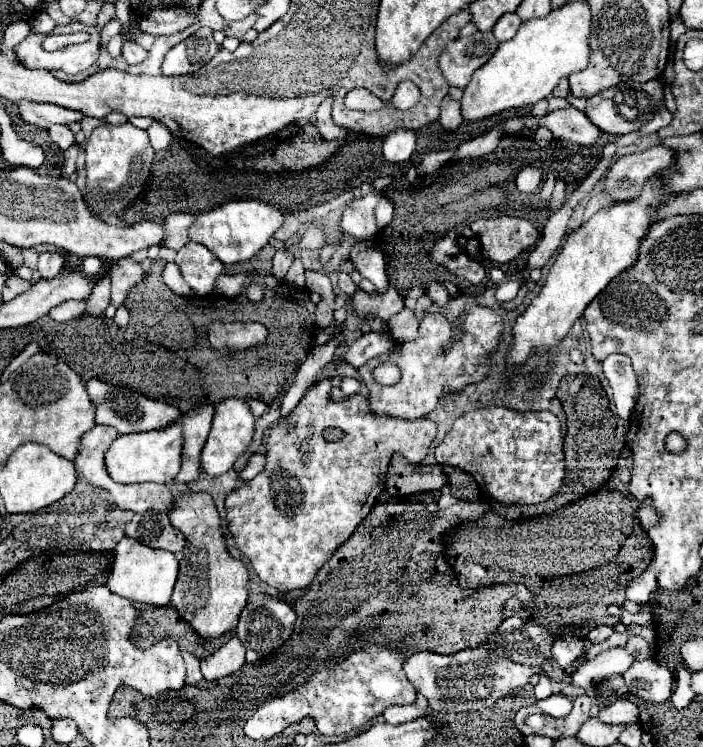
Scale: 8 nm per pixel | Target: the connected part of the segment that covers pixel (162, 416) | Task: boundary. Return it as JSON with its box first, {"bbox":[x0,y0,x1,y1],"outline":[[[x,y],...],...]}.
{"bbox":[86,378,180,434],"outline":[[[92,378],[86,382],[86,390],[88,396],[92,400],[92,404],[96,406],[96,424],[106,424],[106,426],[114,426],[120,434],[132,434],[132,432],[148,432],[154,428],[164,428],[166,424],[174,422],[180,418],[178,410],[174,406],[168,406],[164,402],[156,402],[150,400],[138,392],[128,390],[128,394],[122,394],[126,390],[110,386],[98,378]]]}

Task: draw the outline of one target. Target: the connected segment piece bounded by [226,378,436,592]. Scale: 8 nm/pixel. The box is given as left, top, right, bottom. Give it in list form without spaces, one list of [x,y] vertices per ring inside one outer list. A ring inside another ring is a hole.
[[[324,378],[300,400],[288,424],[276,426],[270,434],[266,468],[256,478],[242,482],[238,490],[226,498],[226,520],[236,548],[252,564],[256,576],[280,592],[308,588],[332,554],[352,536],[384,488],[390,456],[400,452],[408,462],[422,462],[436,436],[436,424],[426,416],[418,420],[378,416],[370,412],[368,400],[360,394],[332,402],[328,398],[330,388],[330,380]],[[324,428],[340,428],[344,436],[338,442],[326,442],[322,436]]]

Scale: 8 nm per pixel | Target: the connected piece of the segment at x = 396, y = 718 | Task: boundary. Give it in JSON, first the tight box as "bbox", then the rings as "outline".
{"bbox":[382,706,432,724],"outline":[[[392,706],[392,708],[386,708],[386,712],[382,714],[382,718],[390,724],[400,724],[400,722],[408,722],[412,718],[418,718],[418,716],[426,716],[426,714],[432,714],[430,708],[426,710],[418,710],[416,706]]]}

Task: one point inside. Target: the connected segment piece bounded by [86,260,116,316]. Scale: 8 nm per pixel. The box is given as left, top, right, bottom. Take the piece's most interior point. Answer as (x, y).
(100, 298)

